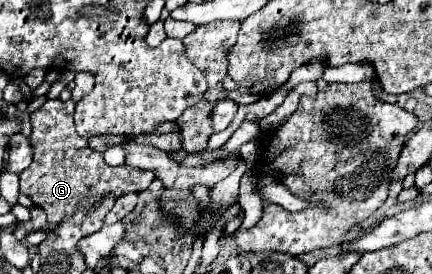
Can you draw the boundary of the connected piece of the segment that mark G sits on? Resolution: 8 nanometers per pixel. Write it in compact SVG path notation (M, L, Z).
M47 99L47 103L33 111L31 117L31 135L29 135L29 143L33 147L33 161L31 165L19 175L21 179L21 193L25 193L37 207L41 207L47 213L47 223L49 227L55 227L63 217L71 215L71 211L75 211L75 207L91 207L91 203L95 203L95 199L99 199L99 195L105 193L113 193L115 197L127 193L127 191L145 191L151 181L155 179L155 175L151 175L151 171L143 171L137 167L109 167L103 159L103 153L91 149L87 145L87 141L83 137L77 135L75 131L75 123L73 123L73 111L75 111L75 103L67 101L63 103L61 99Z

